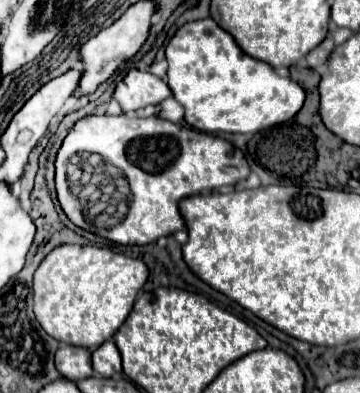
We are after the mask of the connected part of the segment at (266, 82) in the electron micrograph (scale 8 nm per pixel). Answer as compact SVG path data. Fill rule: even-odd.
M203 18L195 22L187 22L181 26L175 36L169 40L165 48L165 56L169 62L167 84L173 92L173 98L185 108L183 120L201 132L233 132L233 134L255 134L259 130L277 126L281 122L291 120L291 112L299 112L305 100L303 88L291 78L277 76L273 68L265 62L259 62L235 44L233 36L217 26L215 20Z

